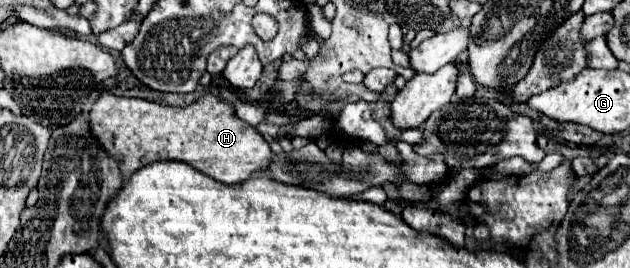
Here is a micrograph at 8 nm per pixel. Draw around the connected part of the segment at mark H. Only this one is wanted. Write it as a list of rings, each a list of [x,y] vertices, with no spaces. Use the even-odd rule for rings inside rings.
[[[102,92],[88,114],[88,124],[90,124],[90,132],[94,134],[94,138],[98,138],[102,150],[106,150],[112,158],[118,158],[118,166],[122,170],[124,182],[136,170],[144,168],[146,164],[176,160],[176,162],[194,166],[194,170],[214,178],[222,184],[240,184],[240,182],[248,180],[252,172],[264,170],[272,156],[268,142],[256,132],[256,128],[242,122],[236,116],[234,108],[230,104],[226,104],[224,100],[216,98],[214,94],[204,94],[194,104],[176,108],[176,106],[162,106],[162,104],[148,102],[148,100],[124,98],[124,96],[114,96],[110,92]]]

